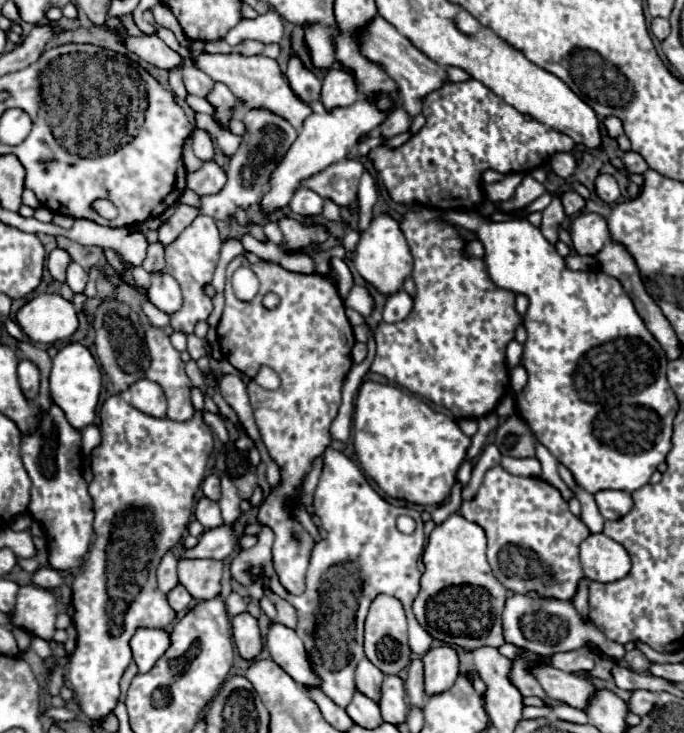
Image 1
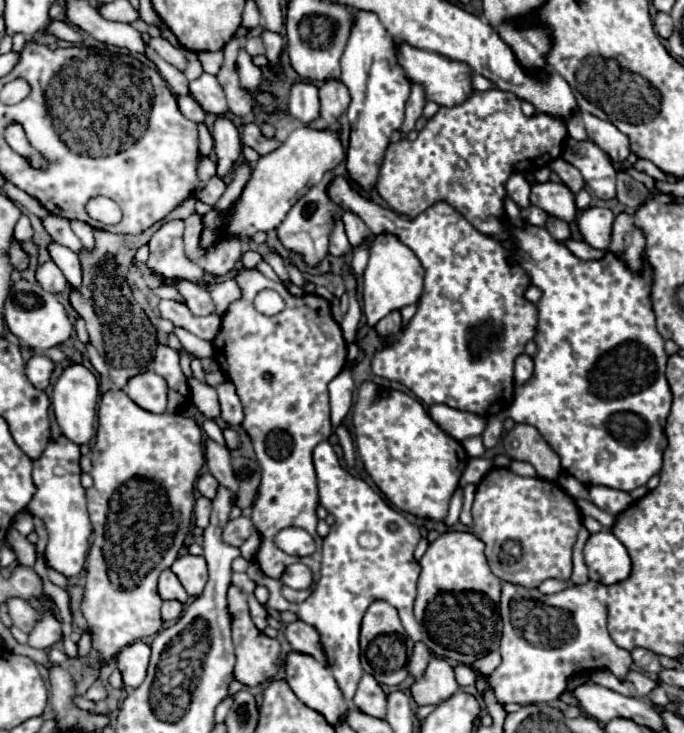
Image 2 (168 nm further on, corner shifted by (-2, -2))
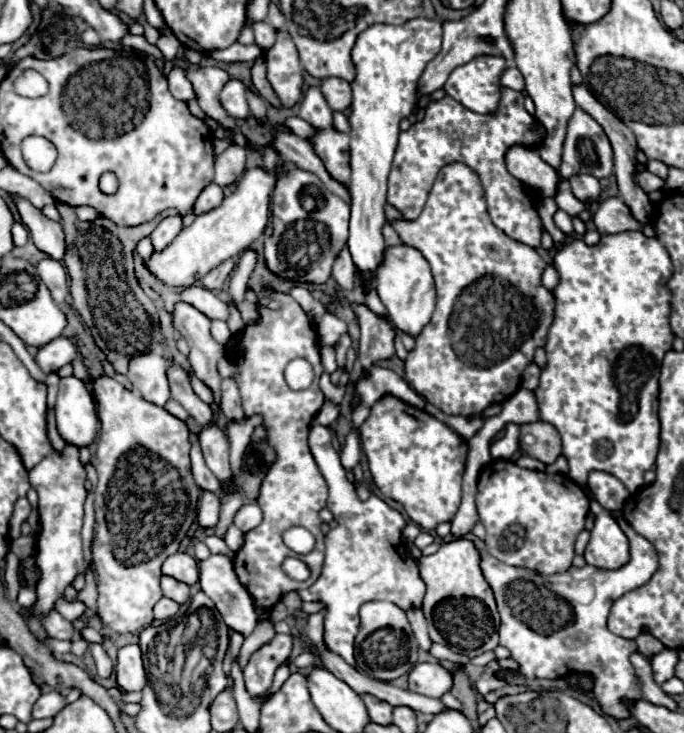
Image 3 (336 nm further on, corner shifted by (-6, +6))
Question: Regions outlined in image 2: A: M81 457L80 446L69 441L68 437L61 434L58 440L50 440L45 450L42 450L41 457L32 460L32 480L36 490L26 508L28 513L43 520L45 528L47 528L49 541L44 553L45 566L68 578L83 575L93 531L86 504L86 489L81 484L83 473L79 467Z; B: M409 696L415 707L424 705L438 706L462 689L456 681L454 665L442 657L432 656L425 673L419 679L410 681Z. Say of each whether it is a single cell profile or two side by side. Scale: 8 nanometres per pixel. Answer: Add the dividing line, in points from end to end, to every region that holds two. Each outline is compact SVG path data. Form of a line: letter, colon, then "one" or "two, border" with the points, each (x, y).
A: one
B: one

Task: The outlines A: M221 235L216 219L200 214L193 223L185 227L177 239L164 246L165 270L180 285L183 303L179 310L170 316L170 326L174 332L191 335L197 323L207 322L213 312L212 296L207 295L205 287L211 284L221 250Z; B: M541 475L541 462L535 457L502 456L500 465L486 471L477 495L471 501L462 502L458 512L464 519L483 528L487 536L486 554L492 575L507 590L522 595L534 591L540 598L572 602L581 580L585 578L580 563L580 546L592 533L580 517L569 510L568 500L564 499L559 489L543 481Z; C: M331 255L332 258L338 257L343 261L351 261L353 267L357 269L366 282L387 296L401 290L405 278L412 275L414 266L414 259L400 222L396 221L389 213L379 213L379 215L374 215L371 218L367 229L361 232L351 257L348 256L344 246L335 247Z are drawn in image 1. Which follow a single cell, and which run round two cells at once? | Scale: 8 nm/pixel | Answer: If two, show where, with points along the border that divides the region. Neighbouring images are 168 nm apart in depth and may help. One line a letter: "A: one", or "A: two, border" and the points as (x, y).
A: one
B: two, border (499, 466), (518, 476), (539, 478)
C: one

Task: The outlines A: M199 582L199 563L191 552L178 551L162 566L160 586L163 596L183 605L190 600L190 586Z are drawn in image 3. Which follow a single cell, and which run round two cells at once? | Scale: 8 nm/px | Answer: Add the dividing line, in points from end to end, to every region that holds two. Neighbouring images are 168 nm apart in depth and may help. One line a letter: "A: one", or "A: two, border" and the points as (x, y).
A: two, border (162, 574), (168, 574), (189, 586)

